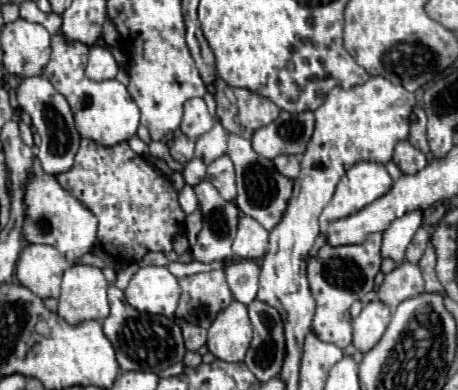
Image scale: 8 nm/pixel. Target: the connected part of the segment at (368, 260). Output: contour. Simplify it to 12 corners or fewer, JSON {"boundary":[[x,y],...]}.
{"boundary":[[382,235],[308,261],[314,333],[352,343],[350,305],[374,289]]}

